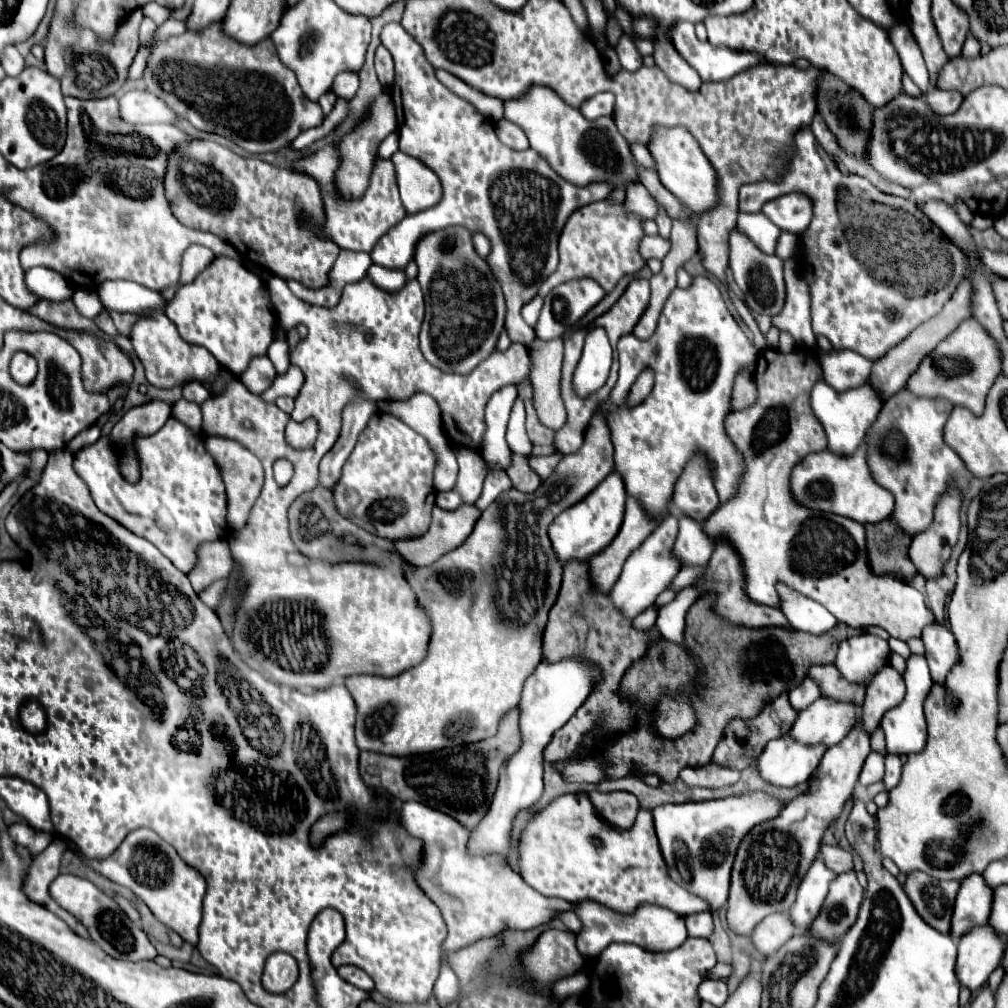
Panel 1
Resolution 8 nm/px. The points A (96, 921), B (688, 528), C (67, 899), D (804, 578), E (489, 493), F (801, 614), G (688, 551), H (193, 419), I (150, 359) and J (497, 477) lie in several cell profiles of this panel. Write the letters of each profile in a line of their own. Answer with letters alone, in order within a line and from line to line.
A C
B G
D
E J
F
H
I

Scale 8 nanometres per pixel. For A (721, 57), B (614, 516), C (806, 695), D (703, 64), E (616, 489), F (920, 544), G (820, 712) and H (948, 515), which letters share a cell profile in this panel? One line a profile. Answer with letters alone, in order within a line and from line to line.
A D
B E
C
F H
G

